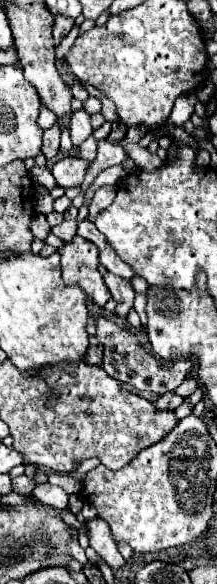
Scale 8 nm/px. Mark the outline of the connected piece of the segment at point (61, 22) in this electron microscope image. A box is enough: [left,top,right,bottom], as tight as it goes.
[54,16,74,44]

